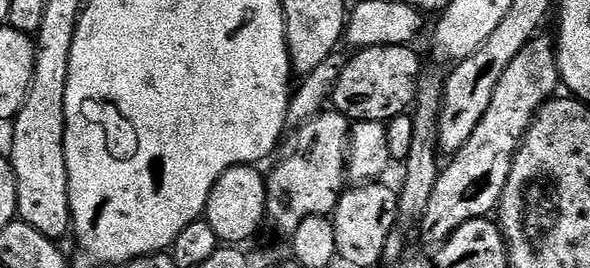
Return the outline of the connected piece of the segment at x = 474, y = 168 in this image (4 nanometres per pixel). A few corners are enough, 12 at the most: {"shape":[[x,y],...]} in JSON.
{"shape":[[537,34],[441,170],[418,224],[446,242],[499,208],[516,150],[561,83]]}

